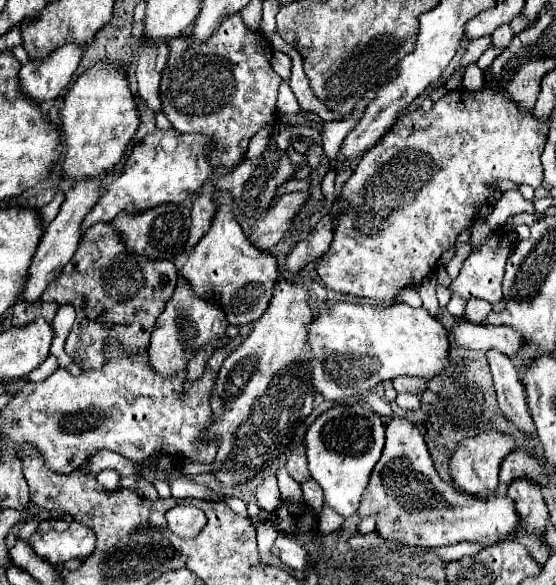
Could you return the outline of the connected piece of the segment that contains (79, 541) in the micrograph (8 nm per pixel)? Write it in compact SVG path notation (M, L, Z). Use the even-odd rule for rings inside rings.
M70 523L66 531L36 531L30 537L30 547L50 565L64 565L68 559L86 559L94 551L96 535L82 523Z

